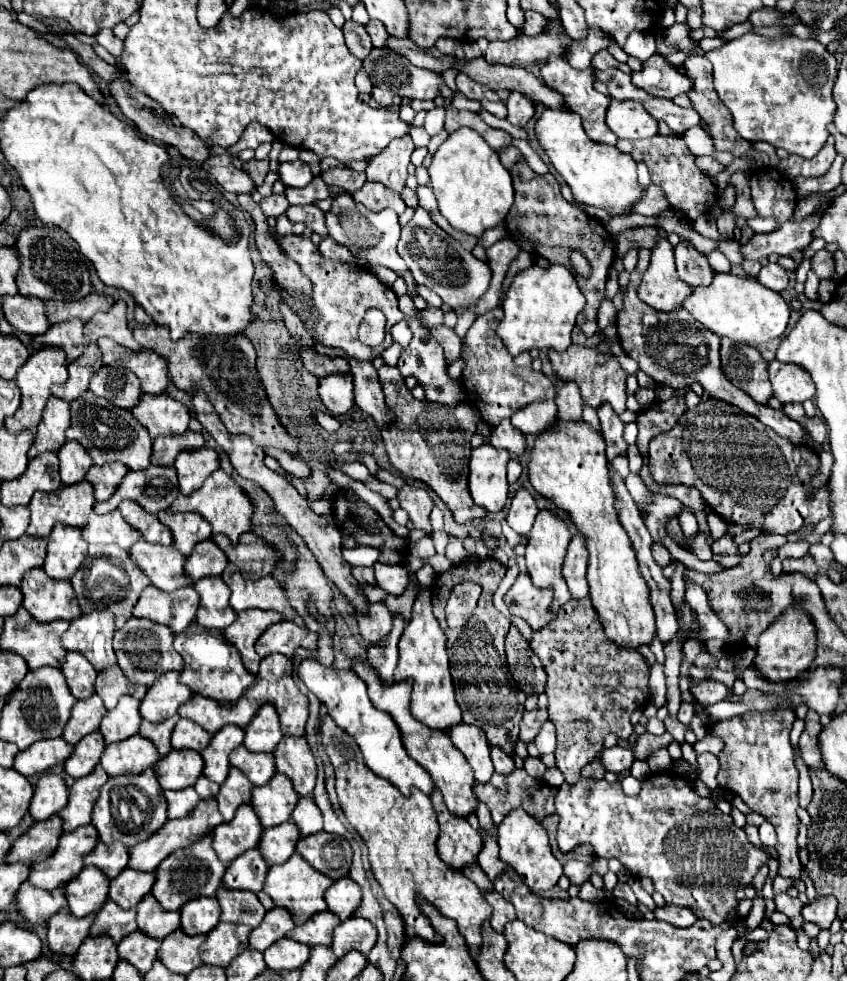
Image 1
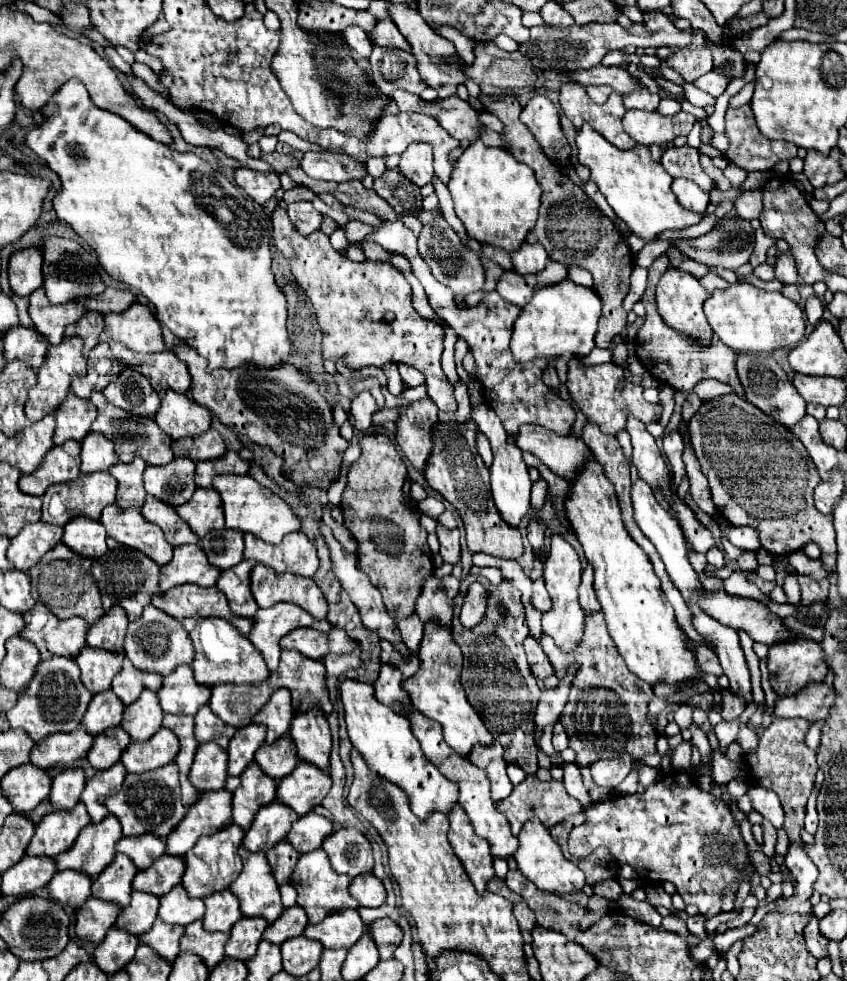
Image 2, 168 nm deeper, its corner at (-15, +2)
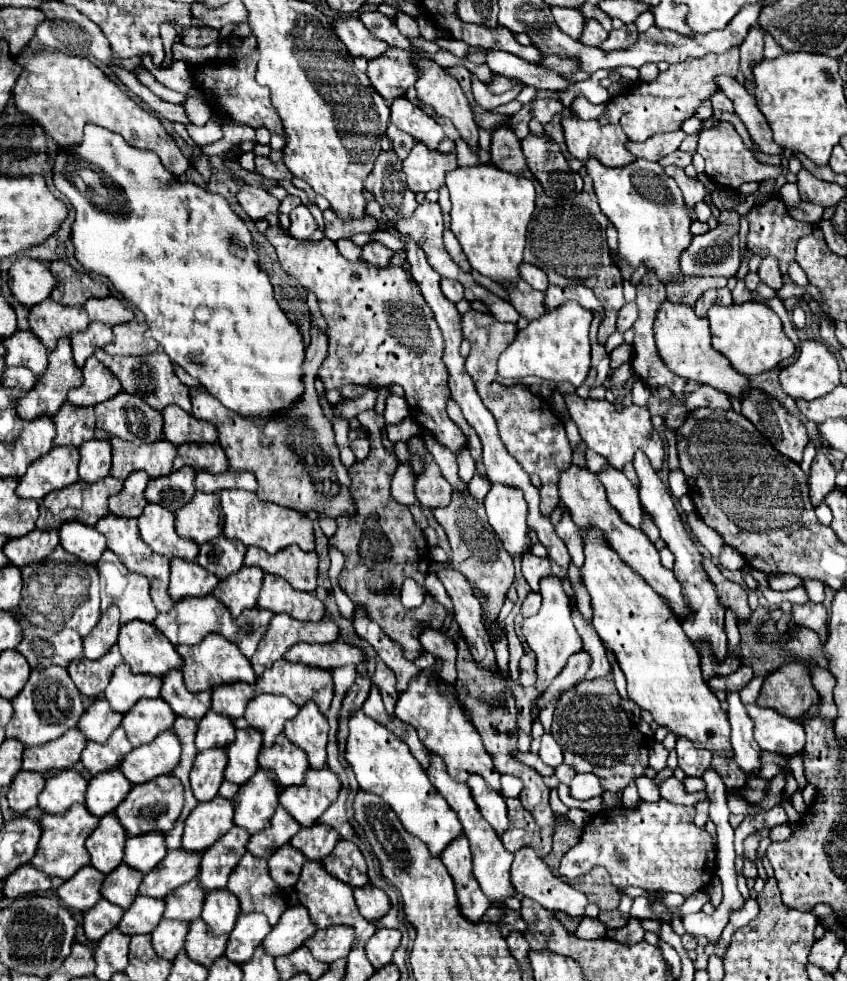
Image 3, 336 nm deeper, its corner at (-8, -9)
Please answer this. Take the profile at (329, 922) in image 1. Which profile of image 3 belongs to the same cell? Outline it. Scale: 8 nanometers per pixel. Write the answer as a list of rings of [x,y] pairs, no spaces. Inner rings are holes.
[[[330,925],[322,931],[316,931],[304,945],[312,955],[324,963],[332,963],[340,957],[346,957],[352,949],[354,929],[348,925]]]

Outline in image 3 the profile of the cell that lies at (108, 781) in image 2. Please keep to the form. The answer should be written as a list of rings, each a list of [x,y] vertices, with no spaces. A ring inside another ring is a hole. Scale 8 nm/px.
[[[112,769],[112,773],[100,773],[88,783],[86,809],[94,817],[104,817],[106,813],[112,813],[116,805],[120,805],[120,801],[128,795],[130,789],[132,783],[124,781],[120,769]]]

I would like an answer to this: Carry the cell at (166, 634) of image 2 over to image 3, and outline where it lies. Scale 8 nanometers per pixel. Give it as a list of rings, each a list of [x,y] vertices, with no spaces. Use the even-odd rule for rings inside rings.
[[[138,619],[122,625],[118,647],[132,673],[164,677],[168,671],[184,665],[184,659],[178,655],[168,637],[164,637],[164,633]]]

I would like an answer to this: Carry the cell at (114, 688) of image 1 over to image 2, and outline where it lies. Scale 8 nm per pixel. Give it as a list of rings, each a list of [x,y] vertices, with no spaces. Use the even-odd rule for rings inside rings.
[[[125,658],[123,670],[113,678],[111,690],[127,706],[127,704],[135,702],[135,698],[139,698],[141,690],[145,690],[145,688],[157,692],[161,688],[159,674],[143,674],[143,670],[135,670],[135,666],[131,666],[131,662],[127,662],[127,658]]]

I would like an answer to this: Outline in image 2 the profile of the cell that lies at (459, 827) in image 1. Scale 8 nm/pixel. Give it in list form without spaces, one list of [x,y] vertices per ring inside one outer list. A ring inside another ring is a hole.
[[[455,806],[449,814],[449,842],[457,854],[457,858],[463,862],[463,868],[473,882],[475,890],[479,894],[485,892],[487,882],[495,876],[493,872],[493,858],[489,854],[489,842],[479,838],[473,832],[473,826],[467,818],[467,814]]]

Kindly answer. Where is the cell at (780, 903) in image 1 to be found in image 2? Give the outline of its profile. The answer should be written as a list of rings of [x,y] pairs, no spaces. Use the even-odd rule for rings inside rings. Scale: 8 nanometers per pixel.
[[[811,916],[807,928],[805,928],[805,942],[807,942],[807,950],[819,960],[819,958],[829,958],[827,952],[827,940],[819,934],[819,920],[815,916]]]

